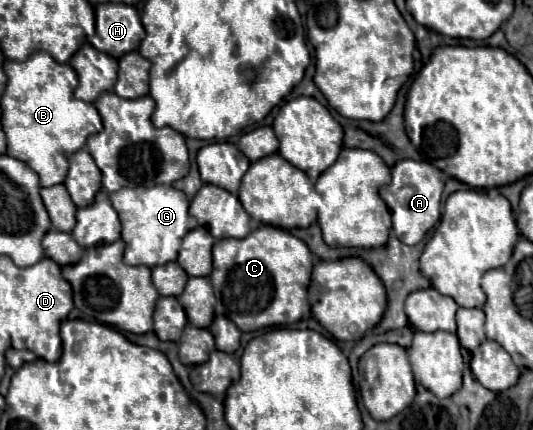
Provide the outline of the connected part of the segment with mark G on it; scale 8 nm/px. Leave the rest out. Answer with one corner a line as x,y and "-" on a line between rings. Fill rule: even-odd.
152,186
152,188
122,188
108,194
110,204
122,222
122,240
126,242
124,262
130,266
160,266
178,258
182,238
198,226
188,214
188,198
182,190
172,186

